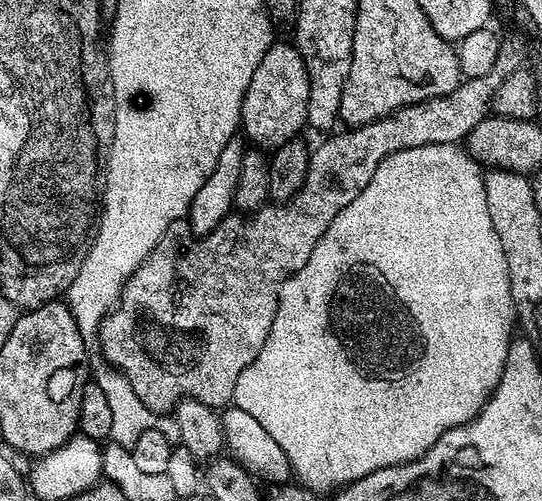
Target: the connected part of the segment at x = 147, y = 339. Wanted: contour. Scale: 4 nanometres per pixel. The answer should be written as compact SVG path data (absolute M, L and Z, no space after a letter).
M503 33L498 40L498 59L496 64L492 64L492 68L487 74L467 77L455 90L439 98L429 98L423 102L405 106L388 116L377 118L363 126L343 129L343 134L334 132L323 137L326 139L318 147L315 145L310 151L308 172L300 192L296 192L296 196L292 196L287 202L261 206L259 210L253 211L249 216L238 216L242 218L237 218L237 216L225 218L211 234L203 234L201 237L191 234L189 221L179 220L171 224L168 232L164 232L164 236L156 244L156 248L152 248L150 255L142 261L140 266L136 268L136 272L132 272L130 279L123 284L122 294L118 298L117 305L103 319L96 335L96 342L102 345L102 354L106 357L103 359L127 378L133 391L152 412L169 415L179 401L184 398L200 400L200 404L208 404L215 408L229 407L234 401L236 380L240 380L240 372L244 372L244 368L248 368L248 364L252 364L252 360L256 360L256 356L260 356L260 348L264 348L264 340L268 336L268 332L272 332L272 320L276 320L276 308L280 300L282 285L297 270L304 268L304 264L312 261L312 248L316 248L320 236L324 236L324 232L328 232L328 224L332 224L332 220L336 220L338 213L348 204L352 204L352 200L356 200L356 196L360 196L360 192L364 192L364 188L368 188L368 180L372 180L372 176L376 176L376 168L380 168L380 164L384 164L384 160L388 156L401 150L420 148L428 144L461 143L470 135L472 128L476 128L476 124L480 124L480 120L484 120L491 113L494 105L494 94L500 88L500 84L504 84L504 80L511 72L521 70L526 65L525 36Z

